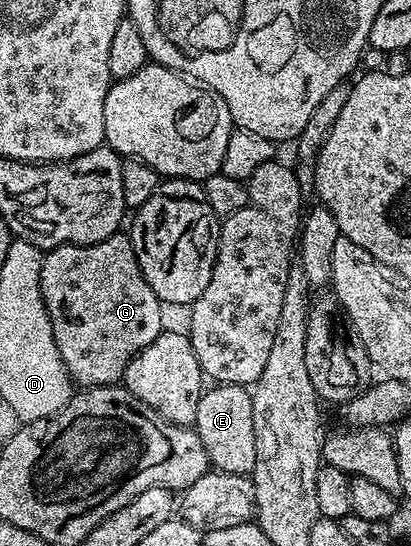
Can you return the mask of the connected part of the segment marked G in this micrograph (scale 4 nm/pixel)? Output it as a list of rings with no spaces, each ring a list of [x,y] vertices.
[[[116,234],[96,244],[62,244],[61,246],[50,249],[44,255],[43,265],[41,266],[41,298],[45,302],[45,310],[51,319],[53,338],[57,342],[57,350],[65,362],[67,373],[80,389],[105,388],[118,385],[122,381],[131,359],[142,348],[149,346],[149,342],[156,340],[165,330],[165,324],[163,324],[164,305],[157,298],[157,294],[153,294],[149,282],[145,282],[145,274],[141,274],[141,266],[137,262],[137,254],[131,245],[131,237],[127,234]]]

